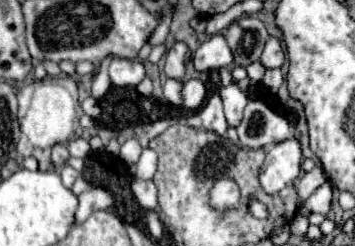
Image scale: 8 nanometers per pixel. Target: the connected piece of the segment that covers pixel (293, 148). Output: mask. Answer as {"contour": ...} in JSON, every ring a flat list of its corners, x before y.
{"contour":[[286,139,280,143,270,143,266,147,266,161,260,169,260,185,266,193,276,193,292,183,300,173,302,147,298,139]]}

